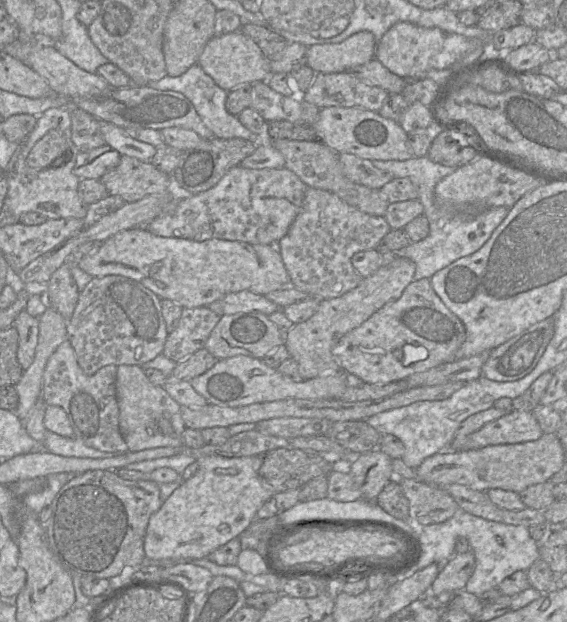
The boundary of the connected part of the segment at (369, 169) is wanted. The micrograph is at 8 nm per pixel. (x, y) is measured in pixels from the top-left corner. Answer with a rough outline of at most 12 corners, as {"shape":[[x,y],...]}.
{"shape":[[349,153],[338,158],[345,177],[379,190],[394,179],[371,160]]}

